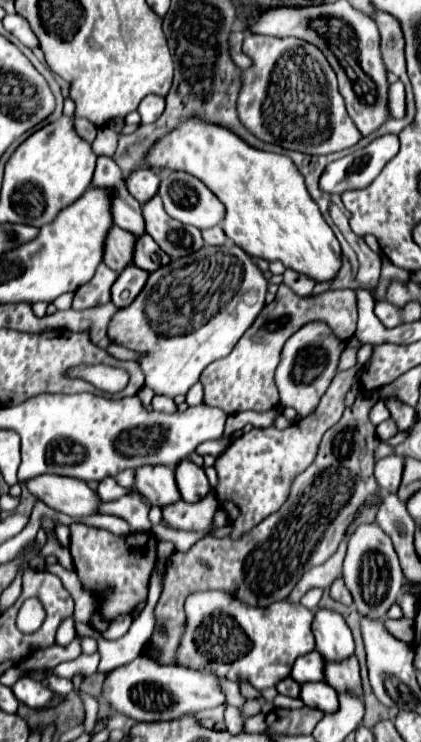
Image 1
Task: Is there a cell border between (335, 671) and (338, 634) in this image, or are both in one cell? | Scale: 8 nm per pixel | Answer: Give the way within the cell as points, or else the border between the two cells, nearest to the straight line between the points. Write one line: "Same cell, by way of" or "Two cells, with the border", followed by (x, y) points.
Two cells, with the border (325, 661), (344, 661), (348, 660), (349, 657), (355, 656)

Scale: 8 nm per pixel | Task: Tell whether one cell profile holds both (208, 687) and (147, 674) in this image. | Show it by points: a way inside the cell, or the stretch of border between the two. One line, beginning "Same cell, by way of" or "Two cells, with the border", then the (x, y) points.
Same cell, by way of (177, 679)

